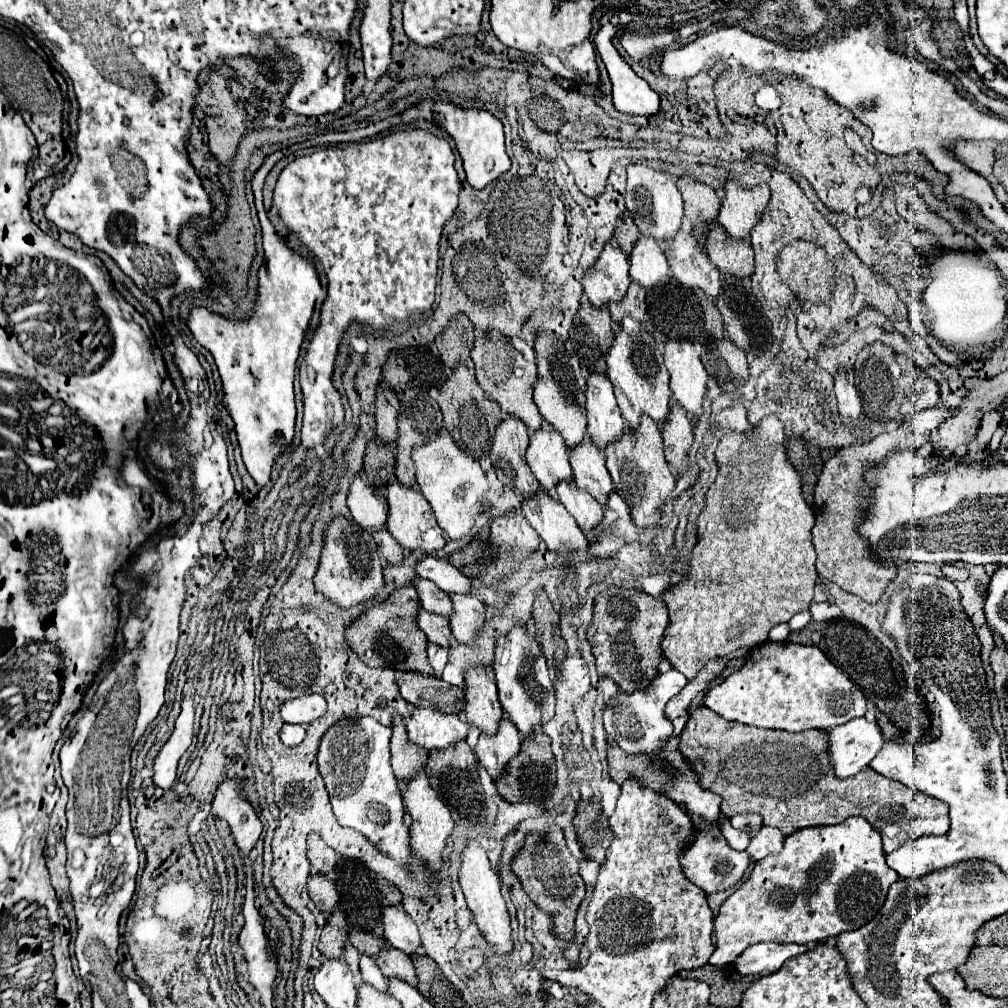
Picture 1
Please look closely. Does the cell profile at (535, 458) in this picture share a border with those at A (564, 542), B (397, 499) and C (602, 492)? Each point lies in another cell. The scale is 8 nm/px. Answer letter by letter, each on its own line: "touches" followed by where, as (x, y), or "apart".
A: touches (545, 490)
B: apart
C: touches (570, 464)

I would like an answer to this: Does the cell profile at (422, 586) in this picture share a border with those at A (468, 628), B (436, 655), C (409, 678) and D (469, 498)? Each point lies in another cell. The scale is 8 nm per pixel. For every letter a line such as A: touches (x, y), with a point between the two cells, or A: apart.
A: touches (451, 605)
B: apart
C: apart
D: apart

